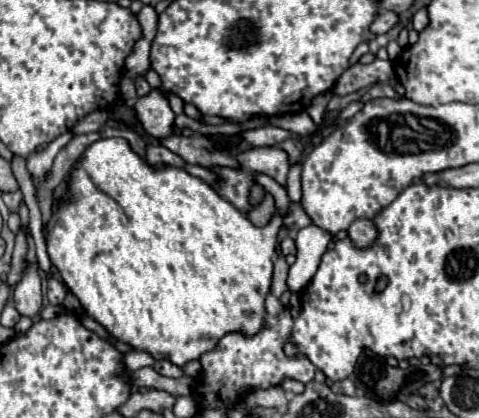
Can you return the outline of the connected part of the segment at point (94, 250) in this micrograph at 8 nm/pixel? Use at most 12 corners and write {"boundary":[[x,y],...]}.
{"boundary":[[92,143],[48,255],[180,369],[266,325],[279,214]]}

